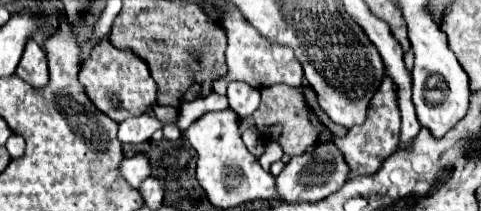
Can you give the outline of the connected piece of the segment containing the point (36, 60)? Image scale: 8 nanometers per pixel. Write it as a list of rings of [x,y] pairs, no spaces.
[[[30,38],[28,46],[24,48],[24,54],[20,58],[20,64],[16,68],[16,74],[32,84],[34,88],[42,88],[48,84],[48,66],[46,66],[46,54],[44,50]]]

